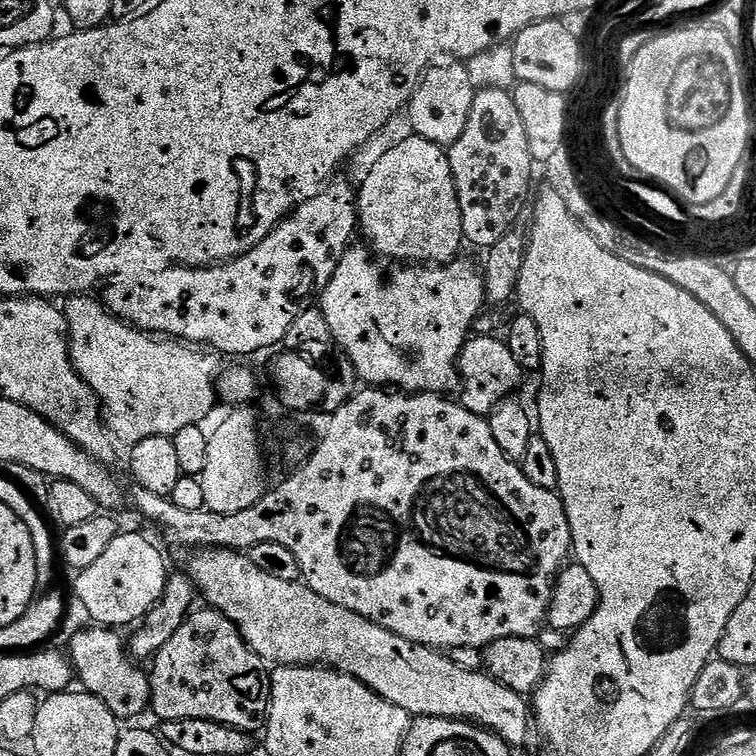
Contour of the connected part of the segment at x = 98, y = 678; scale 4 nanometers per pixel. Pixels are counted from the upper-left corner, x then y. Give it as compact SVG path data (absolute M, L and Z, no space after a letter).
M88 626L73 638L70 659L75 675L82 683L83 691L91 692L106 706L111 708L117 718L127 722L131 716L140 716L149 711L152 703L152 691L148 681L149 673L144 672L139 663L130 655L129 649L120 641L119 631L103 626Z

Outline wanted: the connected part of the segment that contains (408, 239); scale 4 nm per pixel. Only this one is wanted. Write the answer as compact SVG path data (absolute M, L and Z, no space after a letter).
M408 134L405 140L397 142L393 148L388 148L372 164L372 169L364 176L364 181L358 184L358 199L356 202L358 213L358 228L368 241L367 247L371 249L377 257L385 256L388 260L400 260L396 262L407 262L412 266L439 266L442 264L451 264L453 260L461 255L460 247L465 247L464 231L462 230L462 210L458 206L458 190L454 186L454 174L450 170L450 162L445 149L434 142L426 142L426 138L415 134Z

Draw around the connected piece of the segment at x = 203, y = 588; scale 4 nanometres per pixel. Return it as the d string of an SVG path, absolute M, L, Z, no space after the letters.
M205 548L197 551L196 556L188 564L186 575L192 581L197 593L204 596L203 603L207 607L215 608L234 625L240 632L242 639L252 647L254 654L258 654L269 665L283 666L286 664L310 664L313 666L327 666L335 668L337 672L345 672L354 678L358 678L370 690L374 690L386 702L394 702L394 706L398 706L402 710L406 710L409 716L419 718L421 716L441 716L447 720L467 720L474 724L479 724L480 727L488 729L488 731L498 734L509 746L517 746L516 744L524 744L531 738L532 732L534 736L534 712L521 693L515 692L507 688L502 682L498 682L492 676L489 676L487 671L481 670L475 672L474 670L462 670L462 666L458 666L452 661L451 655L445 654L443 651L435 648L427 648L421 644L410 642L406 638L398 638L398 634L394 634L390 630L386 630L382 626L378 626L374 622L370 622L366 618L362 618L358 614L354 614L350 610L346 610L346 606L338 606L334 602L330 602L326 598L322 598L322 594L318 594L313 588L308 587L303 582L295 580L283 580L282 578L274 578L274 574L266 574L264 570L258 566L254 566L254 562L247 554L240 550L233 550L231 548Z

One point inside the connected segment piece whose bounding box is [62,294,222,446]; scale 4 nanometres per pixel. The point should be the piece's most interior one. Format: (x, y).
(148, 387)

